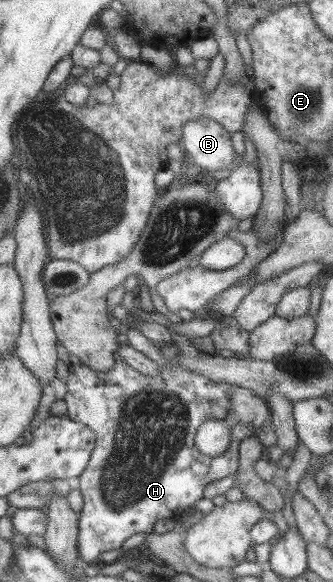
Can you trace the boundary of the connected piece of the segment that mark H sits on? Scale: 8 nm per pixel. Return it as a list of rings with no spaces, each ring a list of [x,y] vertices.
[[[173,342],[169,346],[163,346],[163,348],[158,348],[164,359],[168,360],[168,365],[160,367],[159,374],[156,376],[146,376],[144,382],[138,382],[138,374],[136,372],[100,372],[91,373],[90,369],[79,361],[72,361],[68,366],[68,375],[66,376],[66,386],[67,391],[64,395],[63,401],[66,403],[67,414],[66,417],[71,419],[73,422],[78,422],[84,424],[89,430],[92,430],[95,437],[95,446],[90,454],[90,459],[88,459],[88,464],[84,471],[78,476],[80,487],[80,494],[82,496],[83,504],[81,511],[79,512],[79,517],[77,518],[77,534],[78,534],[78,557],[82,562],[86,563],[98,563],[98,559],[103,552],[120,549],[122,543],[131,534],[136,534],[137,532],[152,533],[152,527],[154,522],[160,518],[171,518],[176,519],[186,511],[189,507],[193,506],[194,502],[203,498],[202,492],[204,487],[214,482],[215,480],[220,480],[224,477],[230,477],[230,475],[235,474],[237,471],[238,460],[239,460],[239,444],[242,438],[248,438],[252,436],[252,428],[248,425],[234,425],[231,428],[232,440],[230,440],[230,446],[216,458],[210,458],[210,456],[204,456],[196,450],[193,445],[194,434],[196,430],[202,423],[210,418],[222,419],[227,418],[228,412],[230,412],[230,400],[229,400],[229,390],[233,386],[226,382],[212,382],[191,370],[186,370],[185,368],[180,368],[175,365],[175,358],[178,356],[179,351]]]

